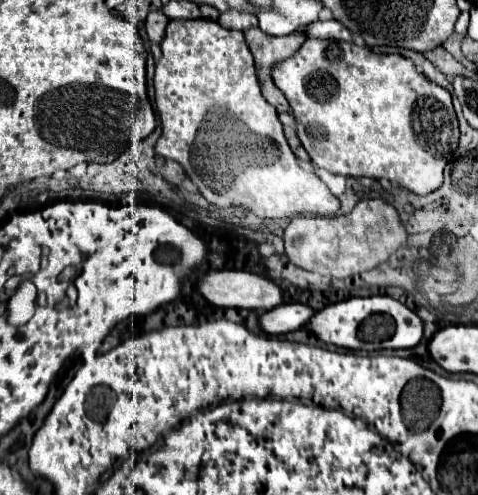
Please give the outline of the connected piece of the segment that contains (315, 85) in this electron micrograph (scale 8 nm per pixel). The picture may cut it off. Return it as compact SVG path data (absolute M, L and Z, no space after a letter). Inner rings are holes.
M307 39L293 57L271 67L271 79L285 93L297 119L301 145L315 165L337 175L389 179L417 195L427 195L443 185L443 169L459 141L457 117L449 91L417 73L411 59L373 53L355 43Z

